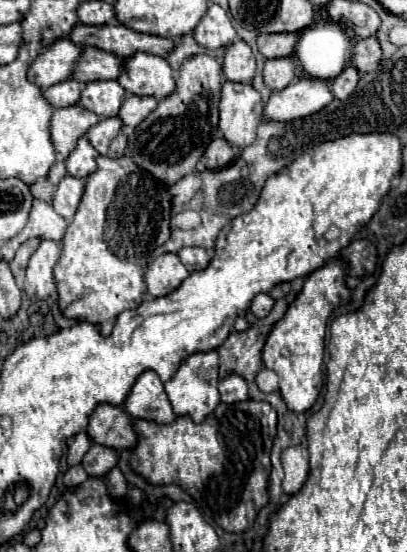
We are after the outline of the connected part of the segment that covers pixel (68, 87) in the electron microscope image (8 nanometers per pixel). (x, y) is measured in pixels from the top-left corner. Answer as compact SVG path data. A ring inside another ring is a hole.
M75 80L59 82L59 84L55 84L55 86L51 86L43 92L43 96L47 98L47 102L51 102L53 108L63 108L63 106L77 104L79 94L81 94L79 82L75 82Z

